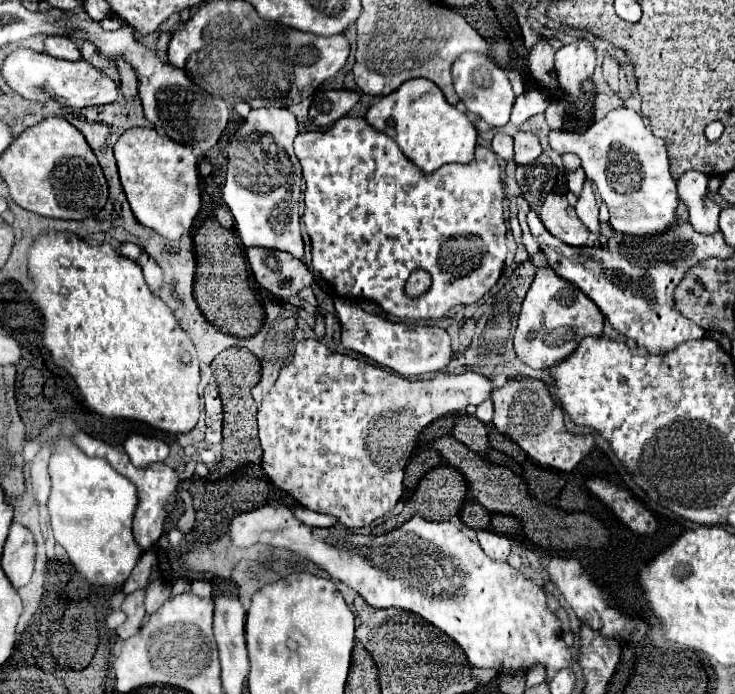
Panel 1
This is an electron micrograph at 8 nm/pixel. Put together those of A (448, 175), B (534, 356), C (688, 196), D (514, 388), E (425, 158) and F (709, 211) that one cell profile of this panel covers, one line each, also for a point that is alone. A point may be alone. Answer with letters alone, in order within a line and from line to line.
A
B
C F
D
E

